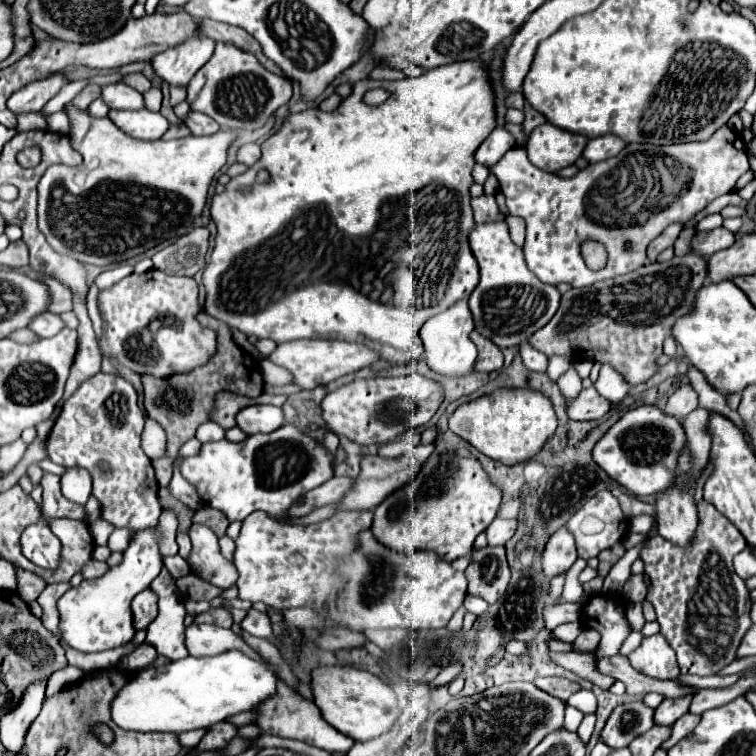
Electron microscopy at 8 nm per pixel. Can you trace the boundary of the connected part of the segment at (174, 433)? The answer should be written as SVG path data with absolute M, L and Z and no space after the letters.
M206 312L198 314L198 320L208 326L214 328L218 332L218 352L214 354L214 358L198 368L192 370L190 374L176 374L172 378L150 378L150 376L140 376L142 384L144 384L144 392L146 392L146 410L148 416L154 418L168 436L168 444L166 444L166 456L154 460L154 470L156 470L156 480L160 484L160 488L168 488L170 478L172 478L172 462L178 456L178 450L182 448L184 442L188 442L190 438L194 438L196 428L200 424L204 424L206 420L210 420L210 412L214 408L214 394L220 390L230 390L234 394L240 396L248 396L248 398L256 398L262 394L262 372L258 362L246 354L244 350L240 350L234 340L232 340L232 332L228 326L224 326L224 322L218 322L216 318L212 318Z

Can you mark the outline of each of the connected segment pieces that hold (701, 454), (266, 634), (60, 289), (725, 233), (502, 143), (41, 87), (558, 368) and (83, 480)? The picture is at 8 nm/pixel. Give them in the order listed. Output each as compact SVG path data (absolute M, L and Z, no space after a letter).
M696 408L686 416L686 436L694 452L694 466L706 466L708 454L710 454L710 432L708 432L708 422L710 422L712 410L708 408Z
M250 610L248 616L242 620L242 630L246 630L252 636L260 636L260 638L270 638L272 636L272 628L270 628L270 618L264 612L258 610Z
M44 280L48 286L50 286L50 292L52 292L52 304L50 304L50 312L56 312L56 314L62 314L66 310L72 310L72 292L56 282L56 280Z
M724 226L720 228L714 228L714 230L708 230L708 232L694 232L692 236L692 242L690 242L690 248L692 252L696 254L702 254L702 256L712 256L728 246L734 244L734 234L730 230L726 230Z
M494 128L492 134L482 142L482 146L476 150L476 162L484 166L496 164L510 148L514 146L514 138L504 128Z
M50 76L46 80L30 82L10 96L10 110L16 116L24 112L38 112L64 84L64 76Z
M550 356L548 358L548 376L556 382L558 380L558 376L562 374L562 372L566 372L568 368L572 366L572 362L570 360L566 360L566 358L562 358L562 356Z
M66 468L60 476L62 480L62 494L78 504L86 504L92 492L92 476L84 468Z

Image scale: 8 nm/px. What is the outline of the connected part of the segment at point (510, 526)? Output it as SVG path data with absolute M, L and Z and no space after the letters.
M494 518L494 522L486 528L488 534L488 544L490 546L498 546L498 544L506 544L514 532L518 528L518 520L516 518Z

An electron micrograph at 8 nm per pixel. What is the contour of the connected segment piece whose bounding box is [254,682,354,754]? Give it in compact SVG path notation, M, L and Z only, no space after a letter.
M278 682L276 694L272 698L266 698L264 702L260 702L254 710L258 710L258 718L254 724L260 728L262 734L274 734L280 738L300 740L310 746L316 746L316 748L322 748L328 752L342 752L342 754L346 754L354 746L354 740L350 736L338 732L322 718L318 706L314 702L306 700L302 694L298 694L294 688L290 688L286 682Z

